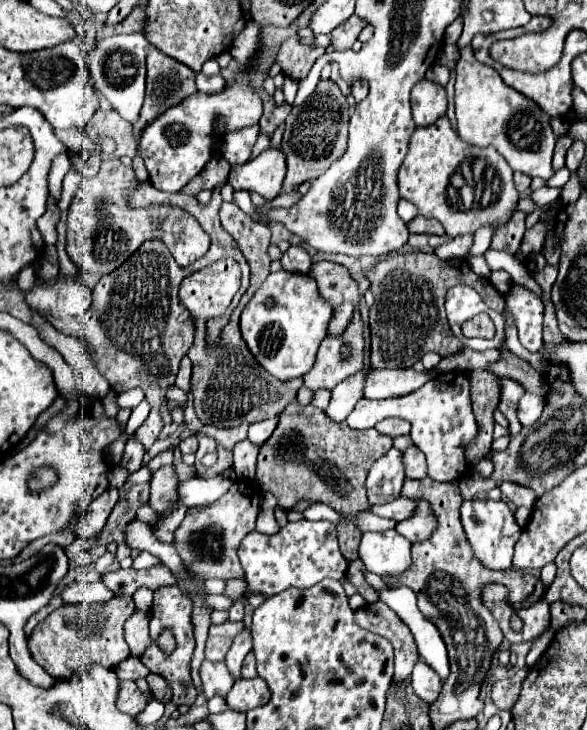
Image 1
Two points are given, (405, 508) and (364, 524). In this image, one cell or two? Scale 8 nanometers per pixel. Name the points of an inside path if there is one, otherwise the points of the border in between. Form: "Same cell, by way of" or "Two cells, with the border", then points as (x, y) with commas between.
Two cells, with the border (370, 512), (373, 512), (375, 515), (378, 515), (379, 517), (394, 519), (398, 522)

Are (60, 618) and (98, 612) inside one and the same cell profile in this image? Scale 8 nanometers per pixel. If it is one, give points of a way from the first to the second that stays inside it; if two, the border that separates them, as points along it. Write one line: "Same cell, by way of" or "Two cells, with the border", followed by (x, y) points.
Same cell, by way of (57, 615)

